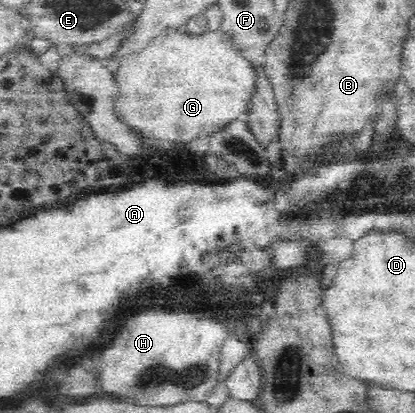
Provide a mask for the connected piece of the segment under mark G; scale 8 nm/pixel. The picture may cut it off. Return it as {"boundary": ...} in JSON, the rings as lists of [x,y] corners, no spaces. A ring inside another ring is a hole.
{"boundary":[[[168,31],[156,34],[139,52],[117,61],[113,114],[137,135],[147,139],[191,142],[201,134],[245,114],[254,82],[253,67],[225,33],[187,35]]]}

